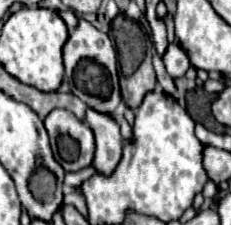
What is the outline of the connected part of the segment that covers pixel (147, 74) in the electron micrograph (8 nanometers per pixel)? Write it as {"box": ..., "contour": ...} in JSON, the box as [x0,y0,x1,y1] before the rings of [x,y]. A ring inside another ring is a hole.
{"box":[122,46,156,109],"contour":[[[148,46],[146,56],[144,61],[140,63],[140,67],[130,77],[124,77],[122,79],[122,95],[124,95],[124,99],[128,101],[128,105],[132,109],[136,109],[142,103],[144,95],[148,91],[152,91],[154,85],[156,85],[156,74],[152,64],[152,55],[152,47]]]}

